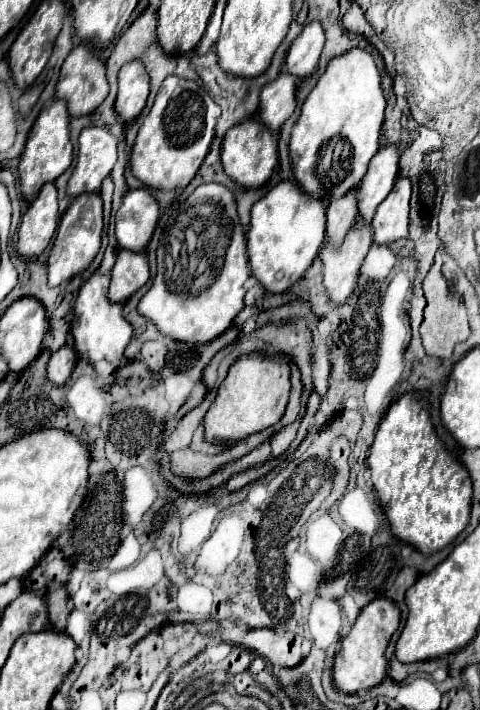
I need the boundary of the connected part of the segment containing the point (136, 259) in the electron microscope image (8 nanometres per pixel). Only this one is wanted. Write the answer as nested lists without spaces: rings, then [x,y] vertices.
[[[120,251],[112,267],[112,281],[108,299],[124,303],[134,291],[138,291],[150,279],[150,267],[144,253]]]

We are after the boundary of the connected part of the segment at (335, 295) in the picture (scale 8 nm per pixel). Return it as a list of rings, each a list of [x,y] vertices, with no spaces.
[[[356,221],[338,247],[330,241],[322,243],[320,259],[324,263],[324,287],[334,303],[344,303],[354,291],[358,271],[370,245],[372,227],[364,221]]]

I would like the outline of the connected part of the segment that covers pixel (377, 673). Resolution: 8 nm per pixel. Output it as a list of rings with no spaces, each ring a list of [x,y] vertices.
[[[378,597],[362,609],[350,633],[342,639],[340,651],[334,659],[334,685],[340,691],[364,693],[386,679],[388,661],[384,657],[384,651],[398,625],[400,625],[400,609],[386,597]]]

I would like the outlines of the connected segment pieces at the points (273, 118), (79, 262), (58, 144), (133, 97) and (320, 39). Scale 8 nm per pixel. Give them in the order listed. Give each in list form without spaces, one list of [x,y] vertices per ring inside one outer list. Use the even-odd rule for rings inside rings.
[[[280,73],[272,83],[262,87],[260,93],[260,109],[258,117],[272,131],[278,131],[280,125],[294,113],[296,109],[296,81],[298,77],[292,73]]]
[[[98,193],[78,195],[60,219],[56,239],[48,257],[48,285],[56,287],[70,277],[82,273],[94,259],[102,241],[102,199]]]
[[[56,99],[46,111],[40,111],[38,119],[32,125],[32,131],[26,141],[26,149],[20,157],[18,173],[20,173],[20,189],[26,201],[32,201],[38,197],[38,191],[44,183],[54,181],[58,175],[62,175],[70,163],[72,163],[72,143],[70,143],[70,115],[64,99]]]
[[[142,61],[126,63],[118,73],[116,111],[124,121],[134,121],[146,105],[150,93],[148,71]]]
[[[312,21],[290,45],[286,57],[286,69],[294,71],[300,77],[312,75],[312,71],[318,65],[322,47],[324,47],[324,29],[318,21]]]

